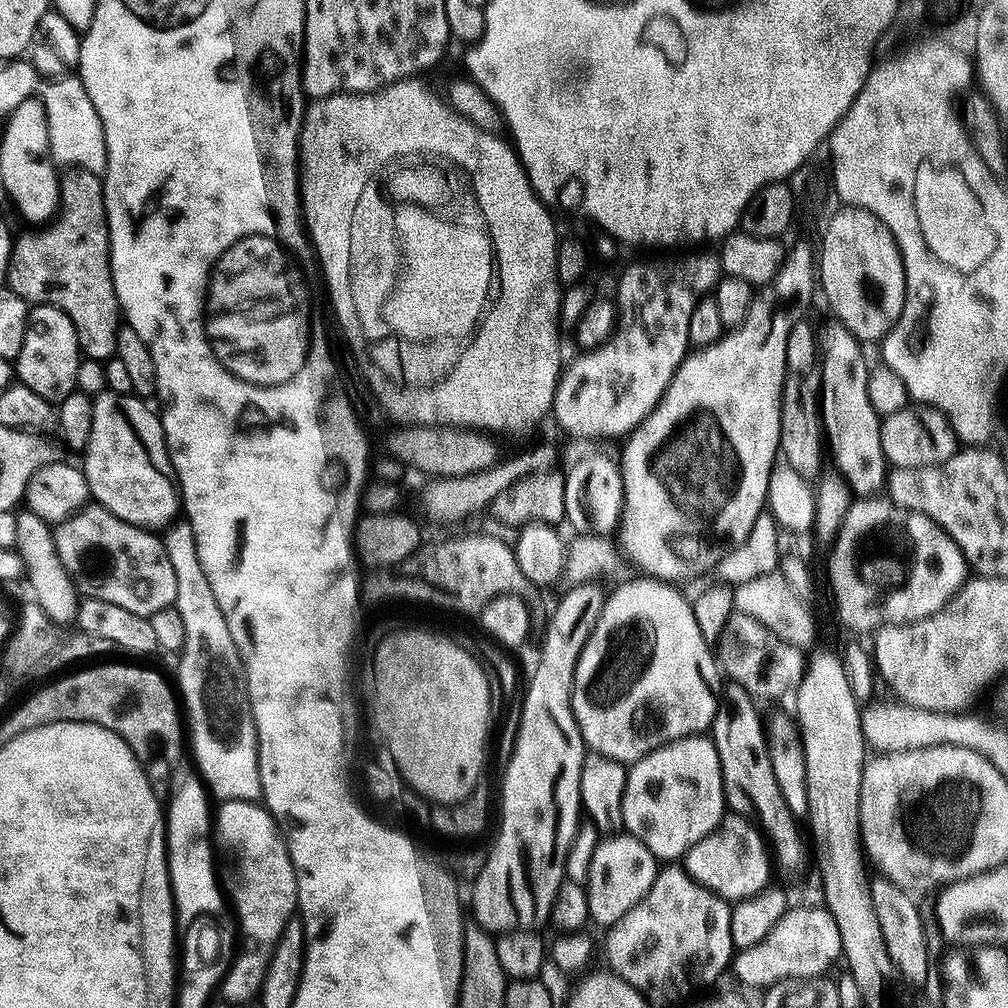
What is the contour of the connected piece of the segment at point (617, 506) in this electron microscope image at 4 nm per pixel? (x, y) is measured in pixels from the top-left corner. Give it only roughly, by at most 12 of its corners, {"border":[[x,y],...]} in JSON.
{"border":[[584,456],[564,476],[564,515],[608,534],[624,515],[624,473]]}

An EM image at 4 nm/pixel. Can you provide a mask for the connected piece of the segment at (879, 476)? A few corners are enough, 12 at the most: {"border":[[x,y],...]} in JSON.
{"border":[[818,332],[826,448],[860,498],[885,487],[865,345]]}

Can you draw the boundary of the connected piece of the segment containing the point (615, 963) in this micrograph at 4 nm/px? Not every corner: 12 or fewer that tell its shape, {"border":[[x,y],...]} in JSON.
{"border":[[683,867],[607,929],[607,967],[676,1004],[734,959],[729,901]]}

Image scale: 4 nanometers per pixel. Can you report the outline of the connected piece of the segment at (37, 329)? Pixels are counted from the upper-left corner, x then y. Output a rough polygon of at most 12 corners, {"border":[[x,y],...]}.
{"border":[[49,304],[28,309],[14,361],[38,398],[76,391],[82,359],[72,319]]}

